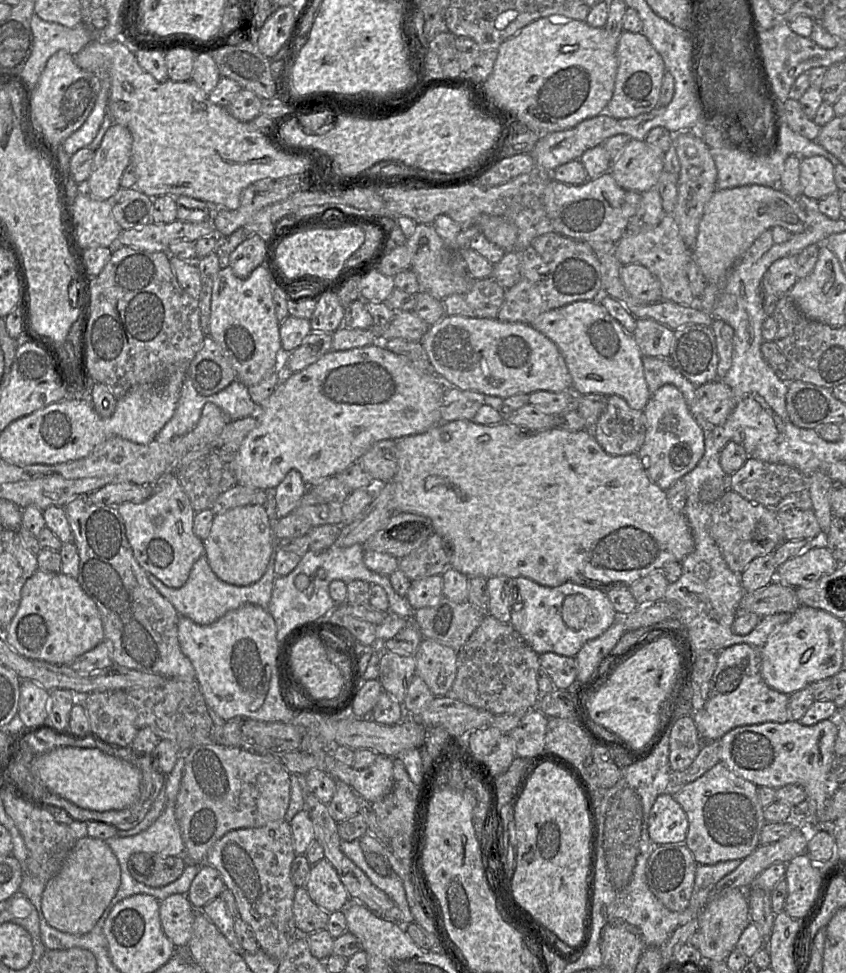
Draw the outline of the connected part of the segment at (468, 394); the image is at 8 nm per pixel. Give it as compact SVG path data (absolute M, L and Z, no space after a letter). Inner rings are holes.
M446 386L441 405L441 422L473 420L483 404L485 403L482 393Z

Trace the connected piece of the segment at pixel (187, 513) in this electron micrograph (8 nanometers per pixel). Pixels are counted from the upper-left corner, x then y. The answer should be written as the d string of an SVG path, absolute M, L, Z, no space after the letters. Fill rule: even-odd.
M167 472L152 486L154 492L147 500L142 503L124 502L117 506L117 511L138 564L165 586L178 589L187 582L194 563L205 555L204 541L193 531L196 513L176 474ZM156 517L162 518L162 524L154 524Z

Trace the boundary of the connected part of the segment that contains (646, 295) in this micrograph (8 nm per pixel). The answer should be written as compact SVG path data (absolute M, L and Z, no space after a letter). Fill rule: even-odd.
M627 264L620 269L620 279L627 292L643 303L662 300L659 280L641 264Z

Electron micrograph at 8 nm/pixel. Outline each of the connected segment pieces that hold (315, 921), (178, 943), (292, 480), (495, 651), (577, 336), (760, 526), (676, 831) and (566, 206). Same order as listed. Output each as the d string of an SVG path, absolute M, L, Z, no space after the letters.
M297 887L293 900L293 917L300 935L326 929L329 913L317 906L304 887Z
M172 894L159 903L162 930L176 949L186 949L196 910L185 894Z
M296 470L289 471L274 490L277 519L293 513L307 491L308 487L304 483L301 474Z
M486 614L458 651L456 678L447 695L493 715L536 709L541 697L537 682L539 668L539 654L522 639L512 624Z
M594 300L575 301L542 313L530 325L557 345L572 377L572 387L581 395L601 394L607 397L617 395L623 398L630 408L644 409L651 395L644 377L643 355L634 337L628 334L600 303Z
M729 488L714 503L710 533L729 568L739 575L754 558L773 552L784 541L774 508L753 503Z
M659 795L648 819L648 832L652 842L655 845L685 843L688 828L687 815L673 795Z
M606 172L581 185L564 184L551 178L543 193L543 204L554 232L580 241L617 242L636 213L641 194L621 188Z

